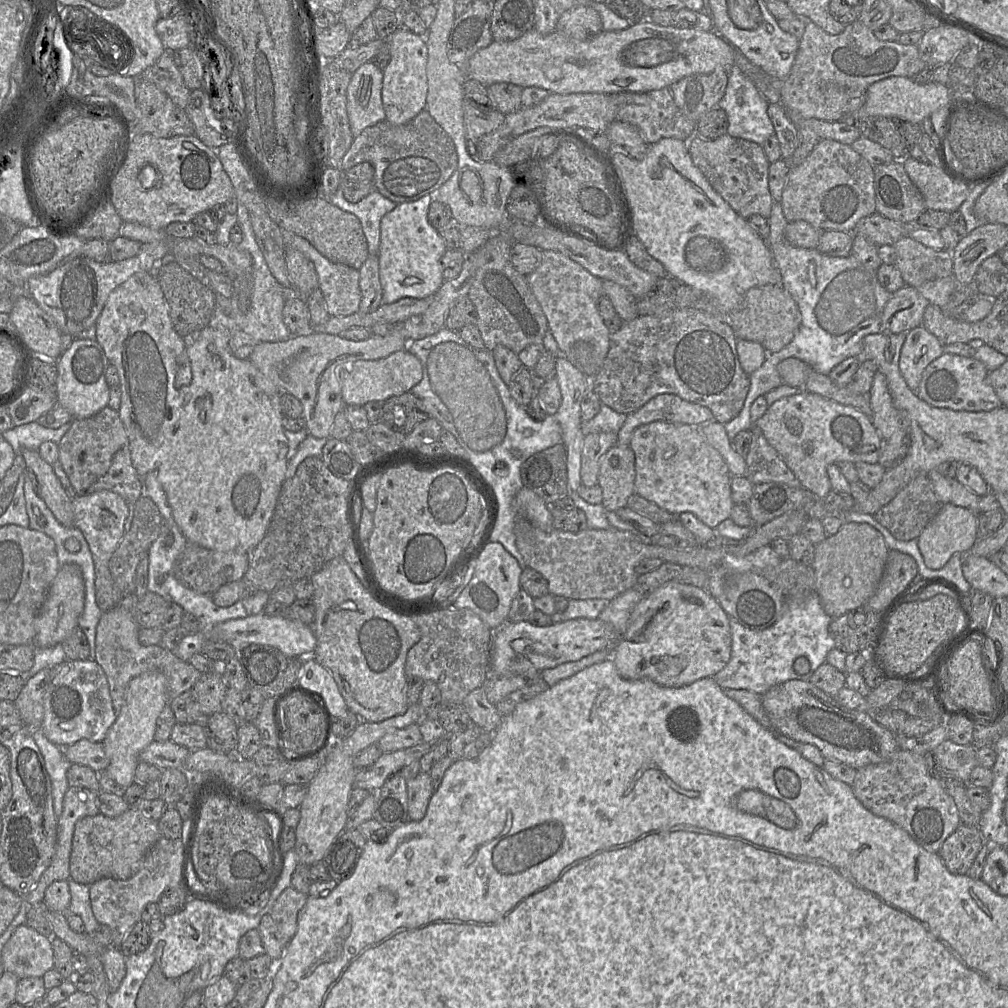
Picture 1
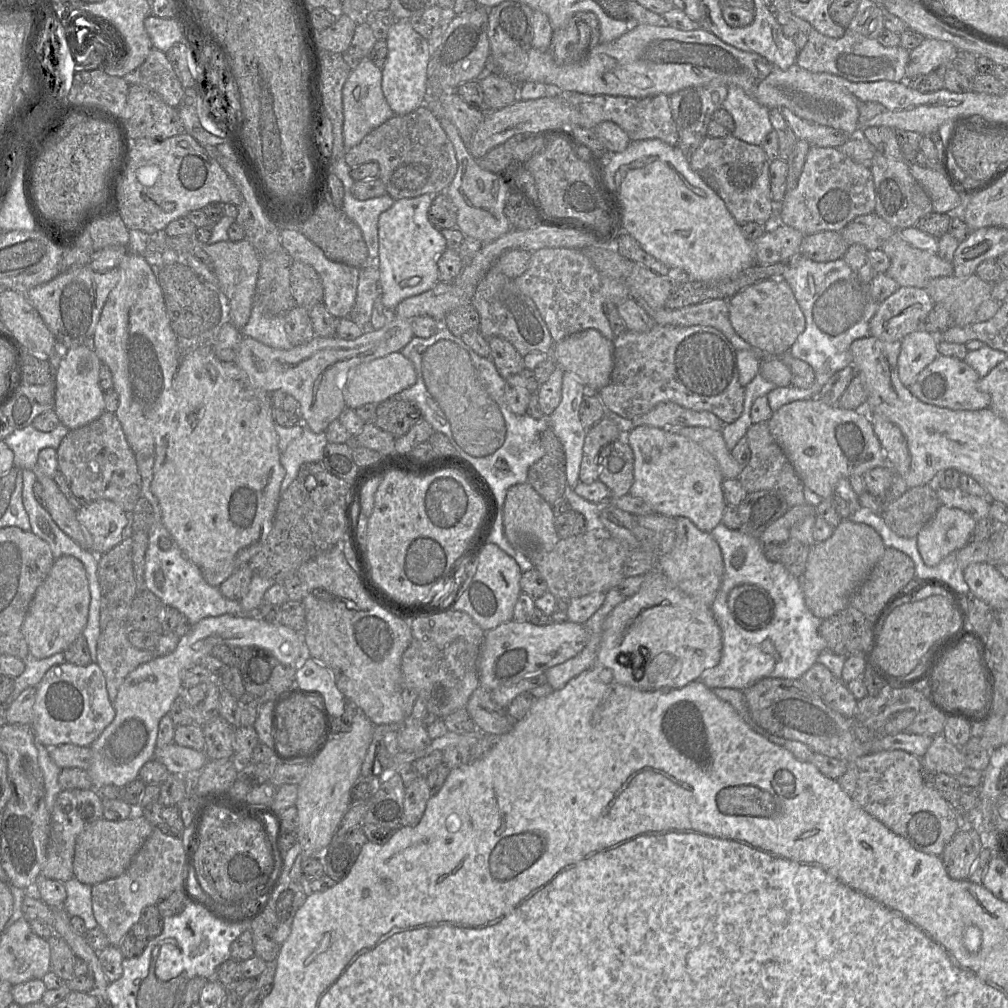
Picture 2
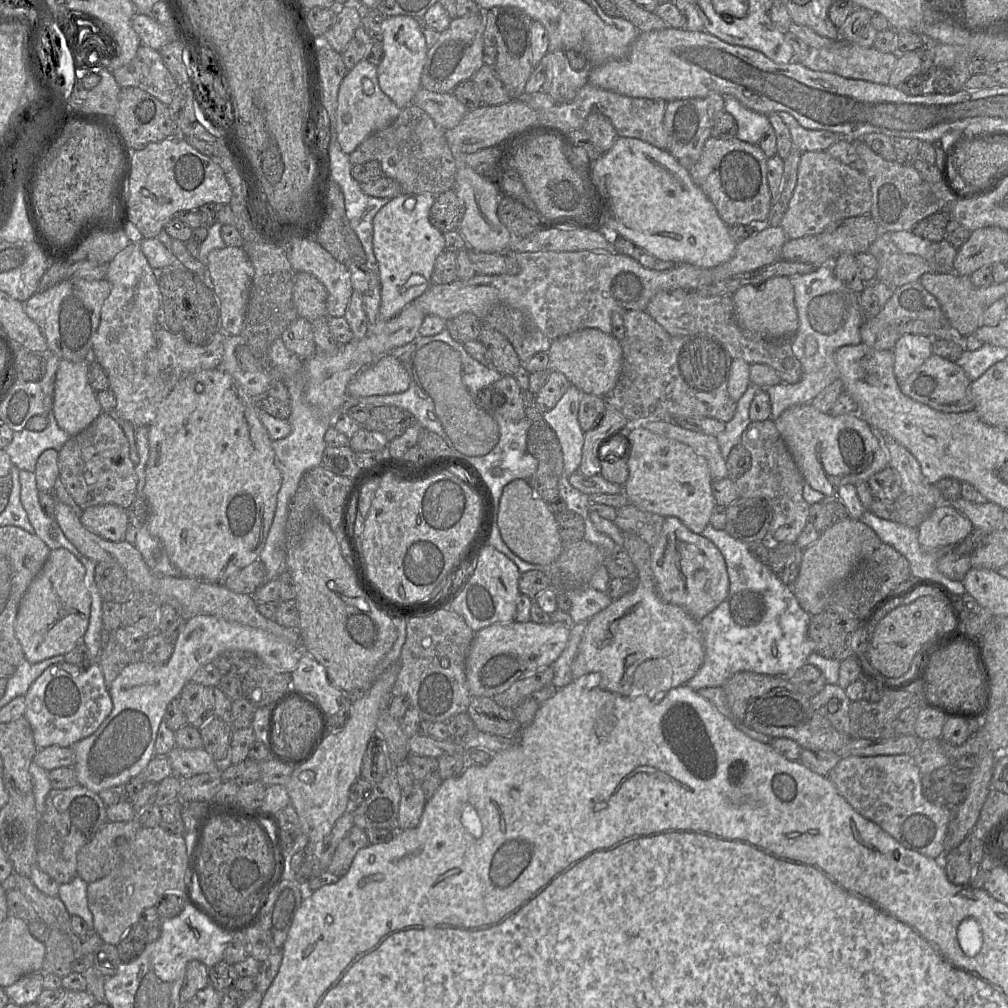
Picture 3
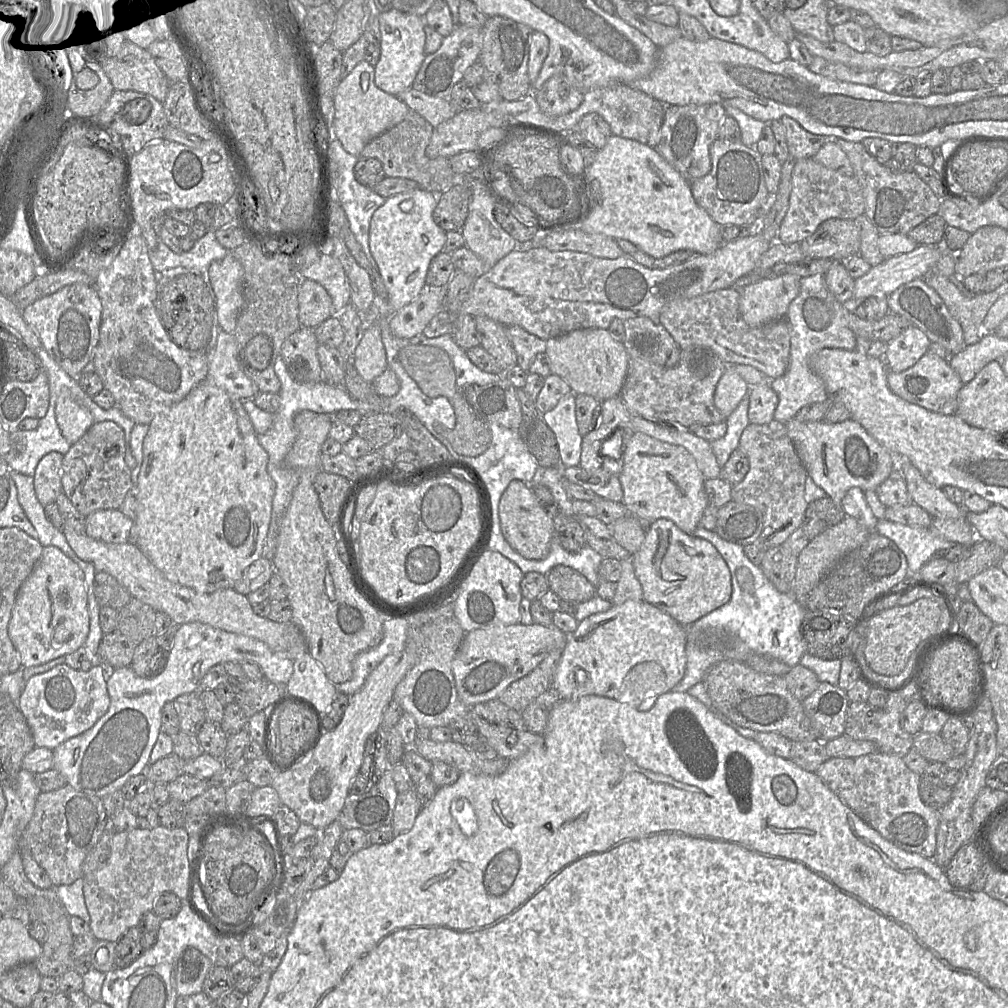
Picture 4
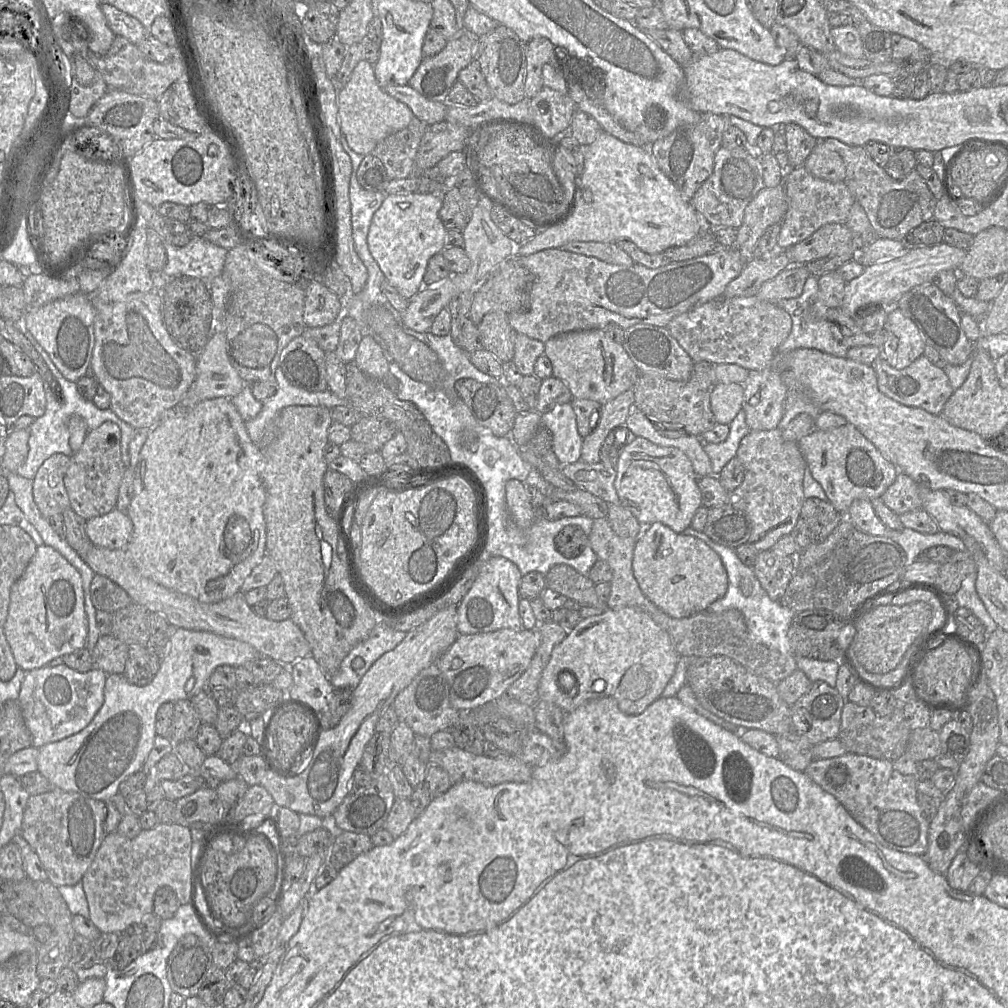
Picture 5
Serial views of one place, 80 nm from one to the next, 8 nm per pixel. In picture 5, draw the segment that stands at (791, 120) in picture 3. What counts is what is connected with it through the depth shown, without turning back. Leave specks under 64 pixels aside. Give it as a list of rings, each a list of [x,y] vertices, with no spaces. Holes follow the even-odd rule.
[[[794,123],[786,124],[784,130],[790,169],[802,166],[818,141],[825,142],[811,136],[805,129]]]

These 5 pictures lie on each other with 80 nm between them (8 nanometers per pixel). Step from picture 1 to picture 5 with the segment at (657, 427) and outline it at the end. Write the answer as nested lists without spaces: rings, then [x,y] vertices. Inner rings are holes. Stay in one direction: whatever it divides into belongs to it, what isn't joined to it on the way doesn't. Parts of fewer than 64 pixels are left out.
[[[636,437],[621,449],[616,471],[614,487],[620,505],[629,510],[644,527],[660,522],[682,533],[691,525],[695,512],[702,506],[699,477],[689,458],[677,448],[659,446],[646,438]]]

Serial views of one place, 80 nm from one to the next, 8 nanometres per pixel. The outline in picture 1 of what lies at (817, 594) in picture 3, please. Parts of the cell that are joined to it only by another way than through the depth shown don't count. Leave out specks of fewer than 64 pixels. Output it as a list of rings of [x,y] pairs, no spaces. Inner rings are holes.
[[[844,522],[835,535],[815,545],[815,587],[827,615],[836,618],[867,603],[882,578],[888,552],[883,535],[867,523]]]

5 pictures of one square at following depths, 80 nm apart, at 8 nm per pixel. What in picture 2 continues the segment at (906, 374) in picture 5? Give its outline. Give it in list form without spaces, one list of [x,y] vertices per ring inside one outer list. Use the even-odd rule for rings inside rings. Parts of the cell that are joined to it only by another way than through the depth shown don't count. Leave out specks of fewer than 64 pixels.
[[[938,356],[917,376],[908,390],[920,401],[951,410],[980,410],[990,407],[991,397],[978,389],[980,377],[964,361],[947,356]]]

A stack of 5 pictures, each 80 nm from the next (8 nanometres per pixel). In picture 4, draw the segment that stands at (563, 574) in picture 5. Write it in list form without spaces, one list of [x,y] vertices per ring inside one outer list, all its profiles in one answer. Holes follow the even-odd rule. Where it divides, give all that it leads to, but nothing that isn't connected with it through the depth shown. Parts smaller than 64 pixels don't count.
[[[554,566],[545,576],[549,589],[562,600],[581,603],[596,595],[596,588],[581,573],[568,566]]]

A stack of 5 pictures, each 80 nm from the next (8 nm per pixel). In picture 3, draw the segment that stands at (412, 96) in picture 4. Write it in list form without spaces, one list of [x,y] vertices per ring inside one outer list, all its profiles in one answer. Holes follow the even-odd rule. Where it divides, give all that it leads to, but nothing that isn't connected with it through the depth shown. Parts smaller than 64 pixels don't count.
[[[420,88],[411,104],[424,110],[442,130],[456,127],[468,113],[452,92],[437,93]]]

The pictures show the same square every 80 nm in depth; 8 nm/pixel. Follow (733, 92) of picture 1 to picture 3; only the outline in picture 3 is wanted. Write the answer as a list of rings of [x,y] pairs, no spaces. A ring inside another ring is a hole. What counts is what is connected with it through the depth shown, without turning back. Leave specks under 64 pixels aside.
[[[726,96],[724,109],[731,114],[737,123],[735,138],[750,143],[758,144],[764,133],[771,127],[768,115],[755,112],[732,96]]]

